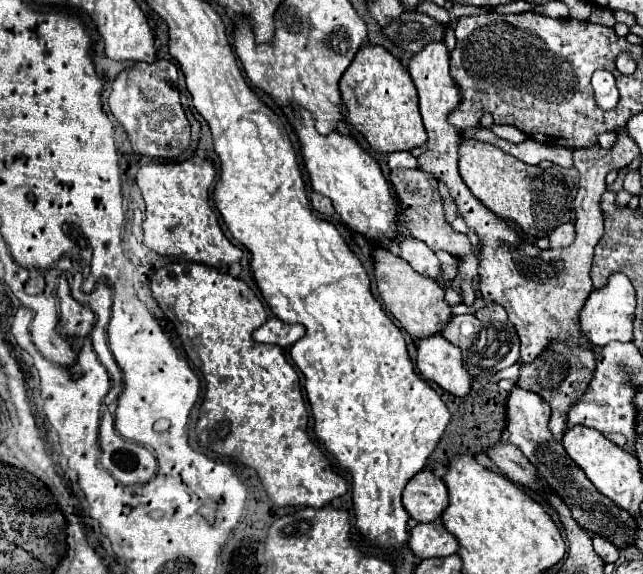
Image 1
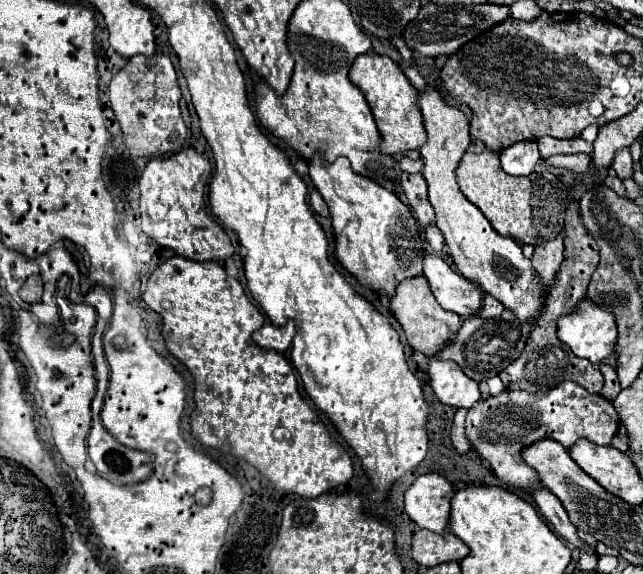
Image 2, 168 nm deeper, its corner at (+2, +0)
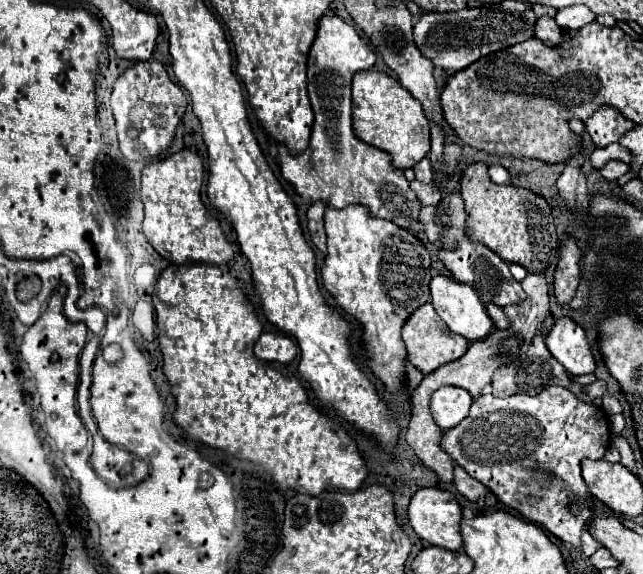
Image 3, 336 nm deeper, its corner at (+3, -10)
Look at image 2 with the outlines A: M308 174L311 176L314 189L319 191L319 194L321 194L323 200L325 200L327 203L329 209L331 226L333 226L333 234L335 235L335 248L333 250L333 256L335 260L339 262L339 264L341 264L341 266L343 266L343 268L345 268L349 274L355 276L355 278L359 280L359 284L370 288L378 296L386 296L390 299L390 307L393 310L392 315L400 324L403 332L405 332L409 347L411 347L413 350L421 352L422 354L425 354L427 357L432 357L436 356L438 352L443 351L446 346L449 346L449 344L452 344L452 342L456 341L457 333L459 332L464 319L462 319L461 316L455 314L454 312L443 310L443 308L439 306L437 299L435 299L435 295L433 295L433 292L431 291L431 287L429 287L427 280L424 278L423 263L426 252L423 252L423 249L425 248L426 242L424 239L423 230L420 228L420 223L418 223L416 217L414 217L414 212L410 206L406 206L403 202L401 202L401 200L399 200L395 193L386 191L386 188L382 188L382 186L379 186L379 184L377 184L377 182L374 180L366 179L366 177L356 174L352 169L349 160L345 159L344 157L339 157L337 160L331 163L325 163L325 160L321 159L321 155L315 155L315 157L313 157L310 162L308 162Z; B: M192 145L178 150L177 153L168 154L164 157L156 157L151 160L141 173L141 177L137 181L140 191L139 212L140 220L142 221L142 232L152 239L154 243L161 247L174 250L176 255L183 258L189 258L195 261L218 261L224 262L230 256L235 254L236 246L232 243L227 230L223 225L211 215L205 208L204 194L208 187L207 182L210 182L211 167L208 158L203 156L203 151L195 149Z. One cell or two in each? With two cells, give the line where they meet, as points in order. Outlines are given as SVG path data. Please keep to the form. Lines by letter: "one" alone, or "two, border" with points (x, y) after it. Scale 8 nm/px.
A: two, border (422, 275), (408, 277), (401, 281), (396, 286), (390, 299)
B: one

